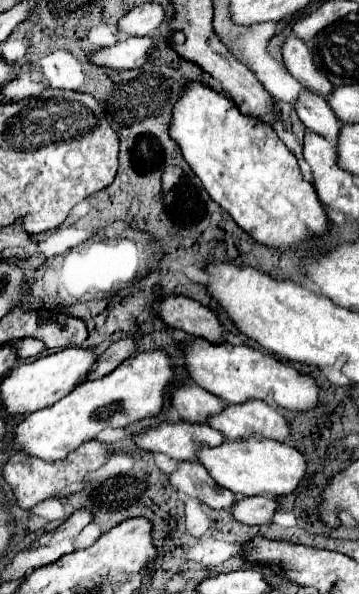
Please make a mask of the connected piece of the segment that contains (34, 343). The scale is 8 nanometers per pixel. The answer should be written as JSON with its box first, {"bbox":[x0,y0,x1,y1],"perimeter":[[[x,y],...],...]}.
{"bbox":[17,338,45,358],"perimeter":[[[27,338],[27,340],[19,340],[17,352],[21,358],[33,358],[33,356],[39,356],[41,352],[45,352],[45,346],[43,346],[43,340]]]}

